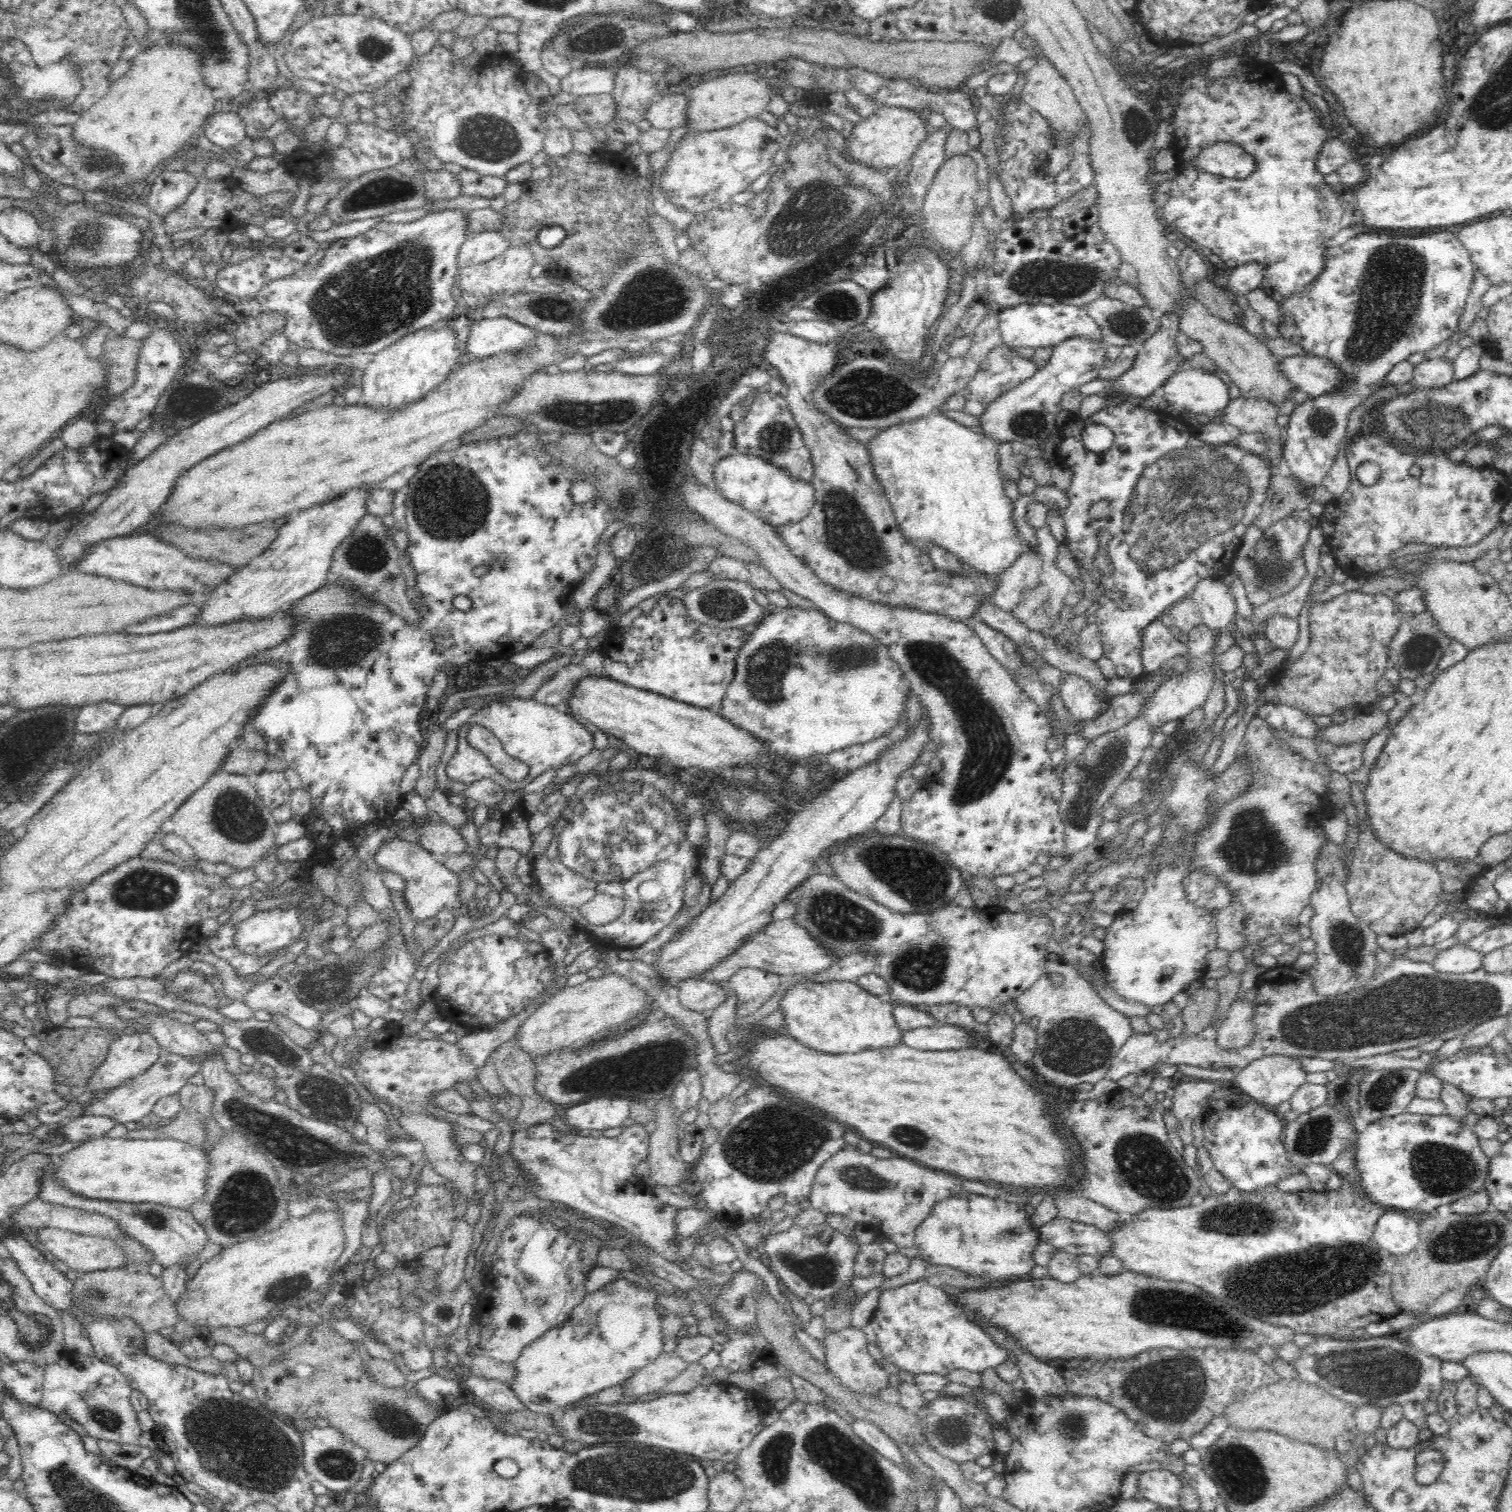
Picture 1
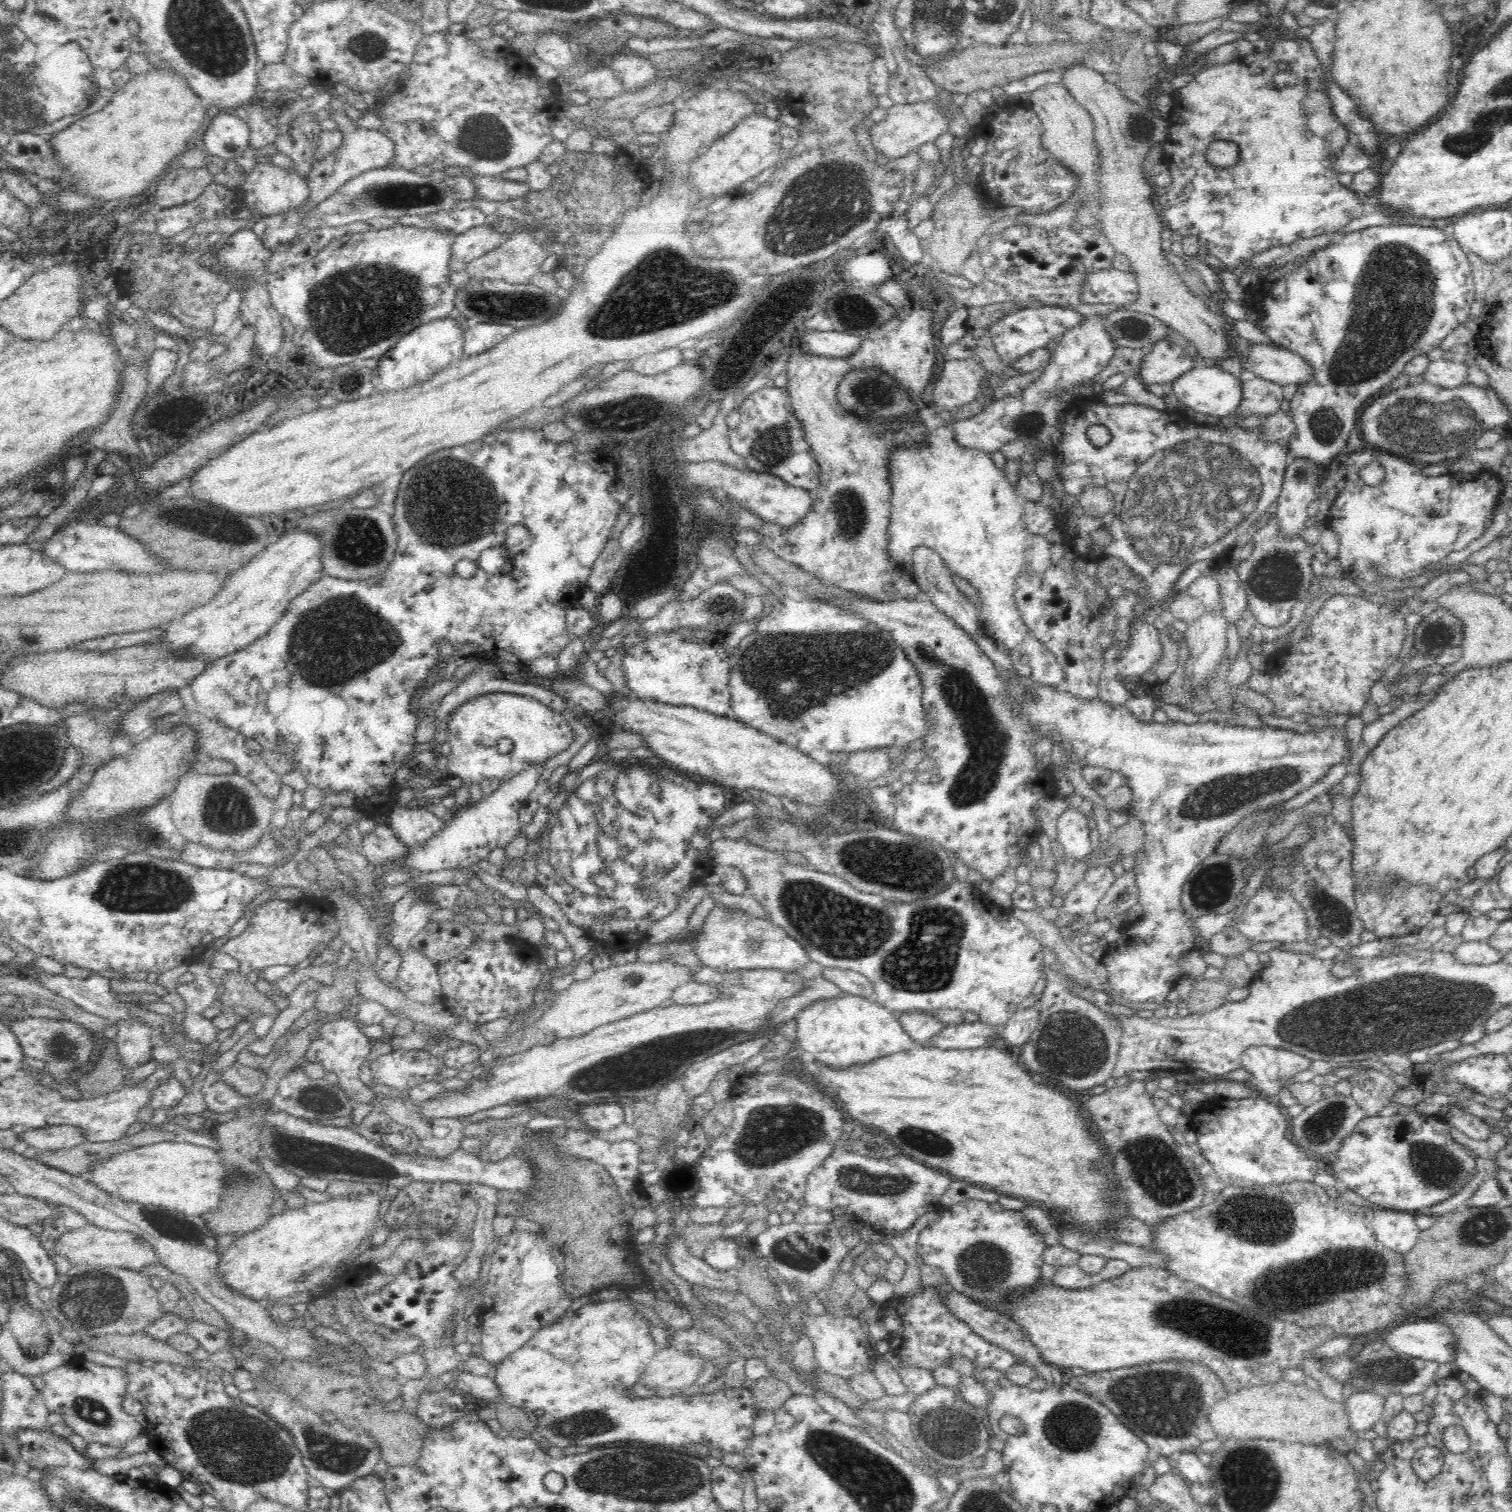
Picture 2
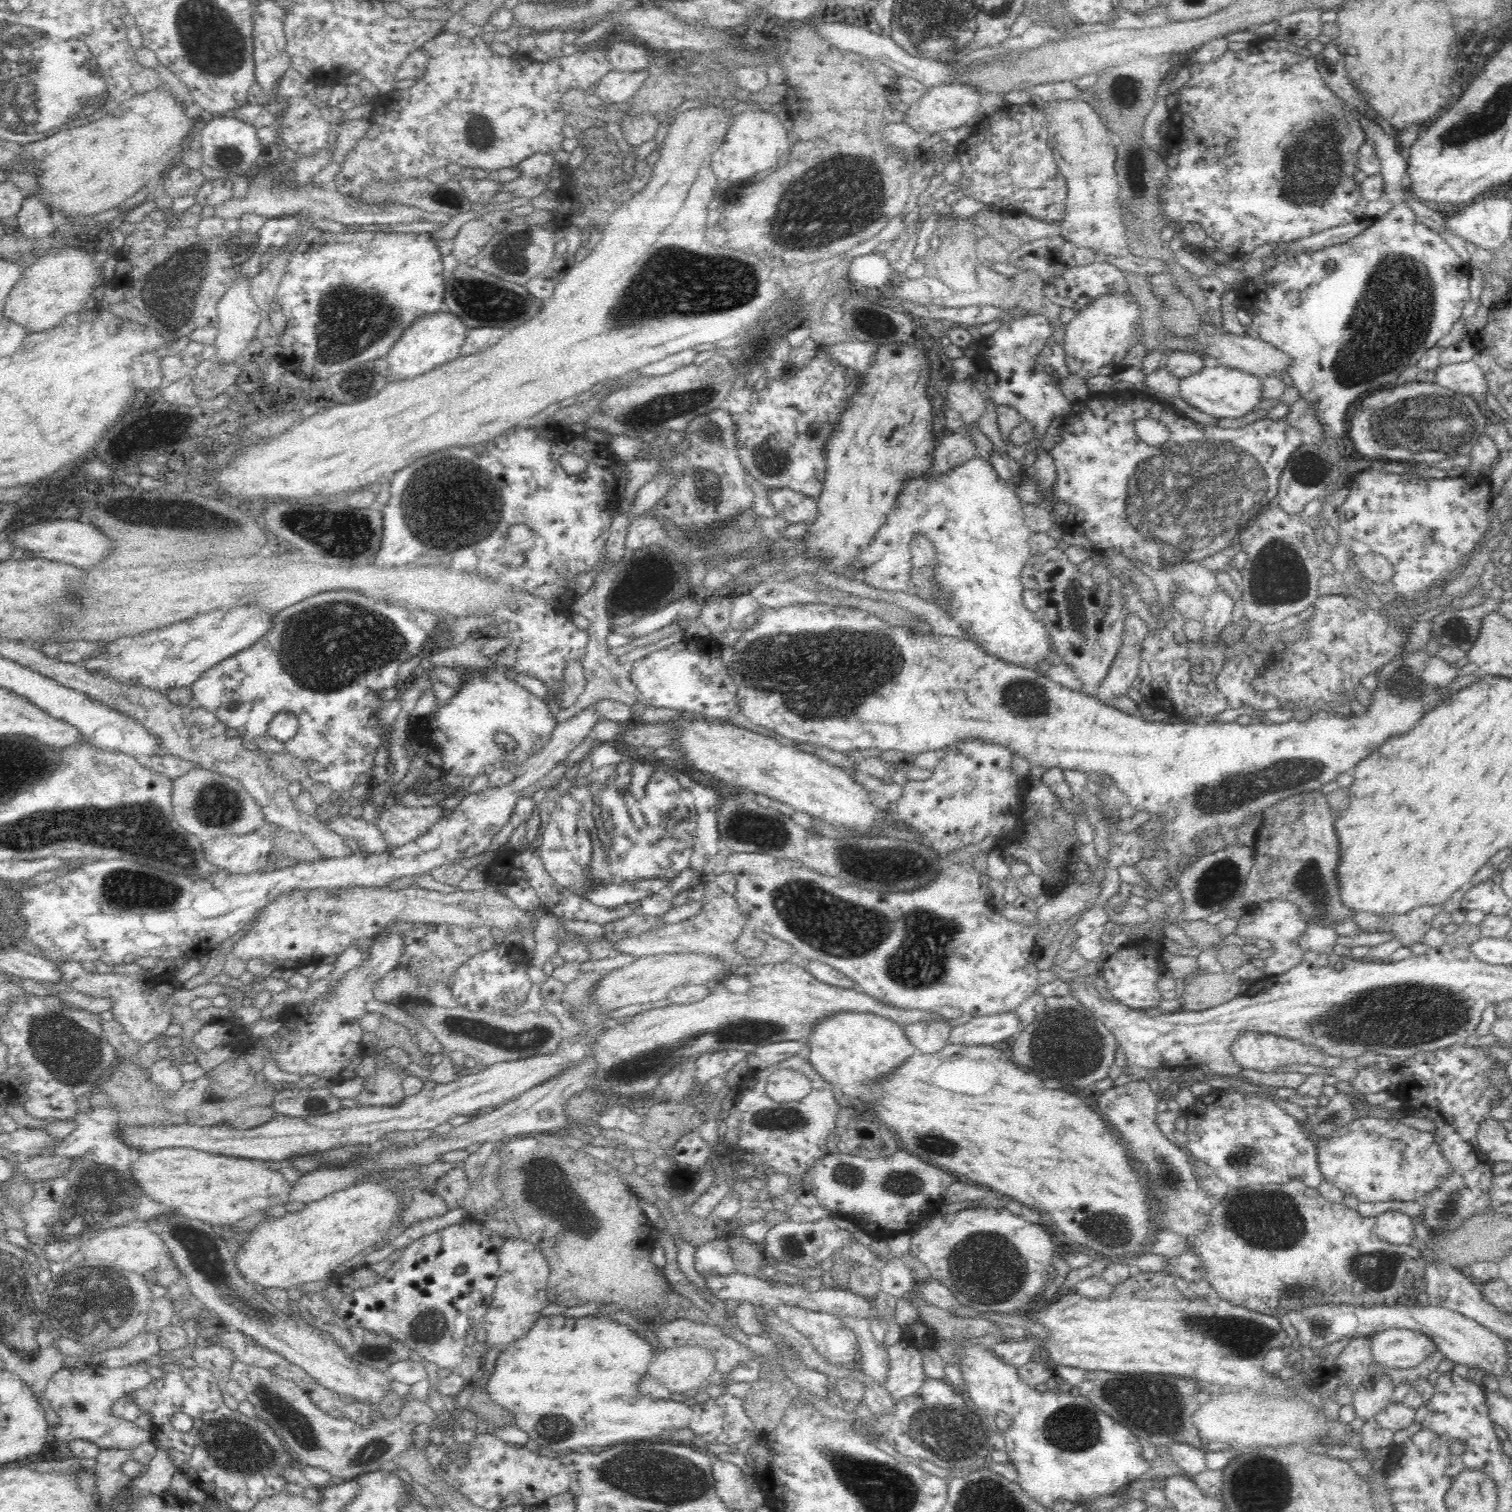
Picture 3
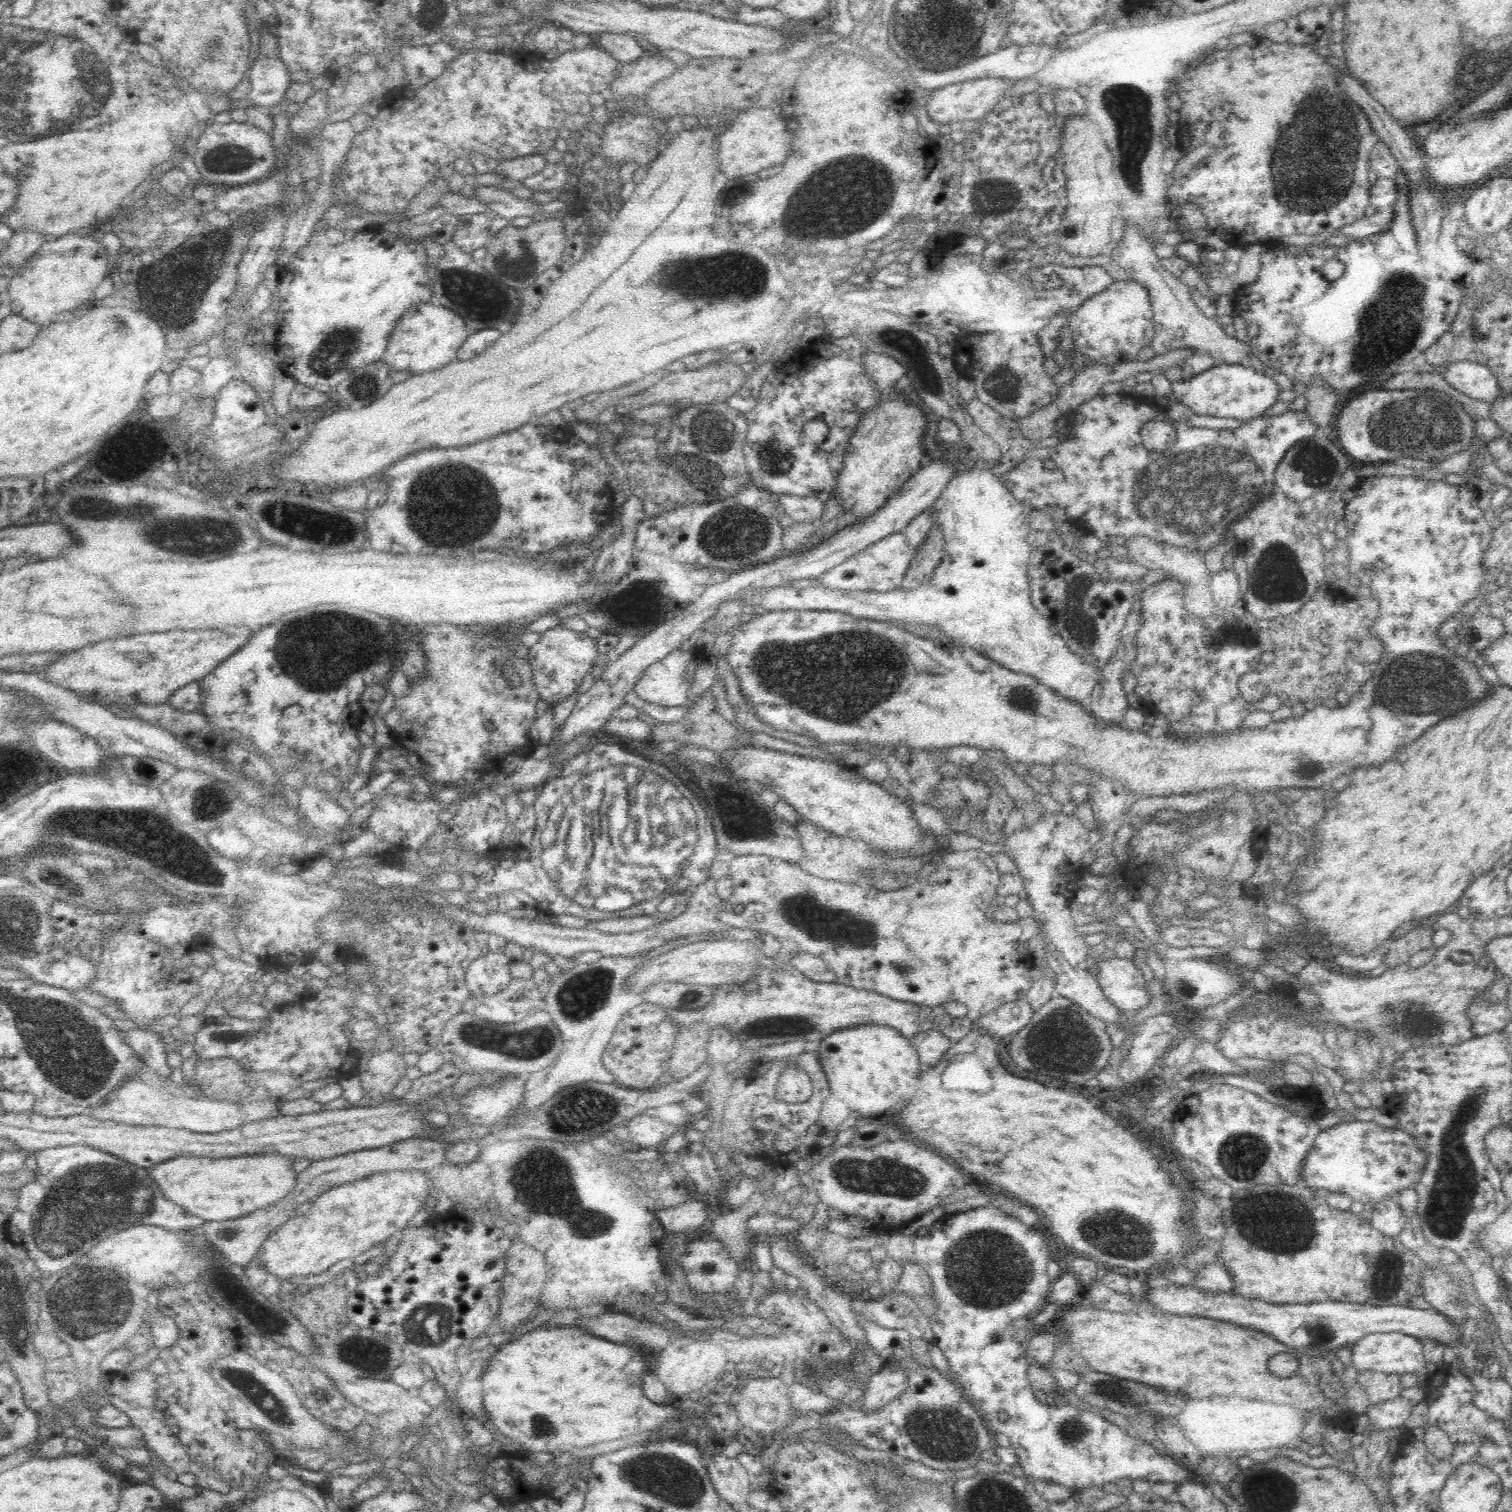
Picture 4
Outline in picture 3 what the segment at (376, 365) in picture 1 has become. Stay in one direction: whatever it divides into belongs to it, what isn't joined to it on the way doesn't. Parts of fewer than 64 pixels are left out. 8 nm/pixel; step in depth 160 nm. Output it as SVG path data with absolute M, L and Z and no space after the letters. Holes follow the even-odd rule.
M450 311L420 316L418 320L414 320L414 324L410 328L404 330L400 342L394 344L390 354L384 358L388 361L390 378L394 378L394 380L414 378L444 362L458 358L460 348L466 340L466 334L468 334L468 328L462 324L462 320L458 316L454 316Z

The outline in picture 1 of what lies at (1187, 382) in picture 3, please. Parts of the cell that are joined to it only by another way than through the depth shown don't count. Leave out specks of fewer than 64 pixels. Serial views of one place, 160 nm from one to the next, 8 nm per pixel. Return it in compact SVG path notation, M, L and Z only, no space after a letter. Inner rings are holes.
M1188 367L1168 378L1164 399L1169 406L1165 413L1177 416L1188 410L1192 416L1216 416L1231 401L1228 386L1210 370Z

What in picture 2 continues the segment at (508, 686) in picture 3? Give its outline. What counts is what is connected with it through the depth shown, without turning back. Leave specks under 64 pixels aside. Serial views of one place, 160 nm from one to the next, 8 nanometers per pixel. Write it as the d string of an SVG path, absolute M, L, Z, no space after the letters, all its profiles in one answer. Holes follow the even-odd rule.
M492 692L478 696L474 700L464 702L449 713L447 720L447 741L451 744L451 752L447 756L447 772L462 778L464 782L481 782L487 778L496 778L500 782L511 779L528 765L534 763L546 763L563 750L566 750L574 742L574 733L568 721L562 716L562 712L552 707L528 698L520 694L506 694L506 692ZM499 738L511 738L513 751L502 754L498 751L497 740Z

